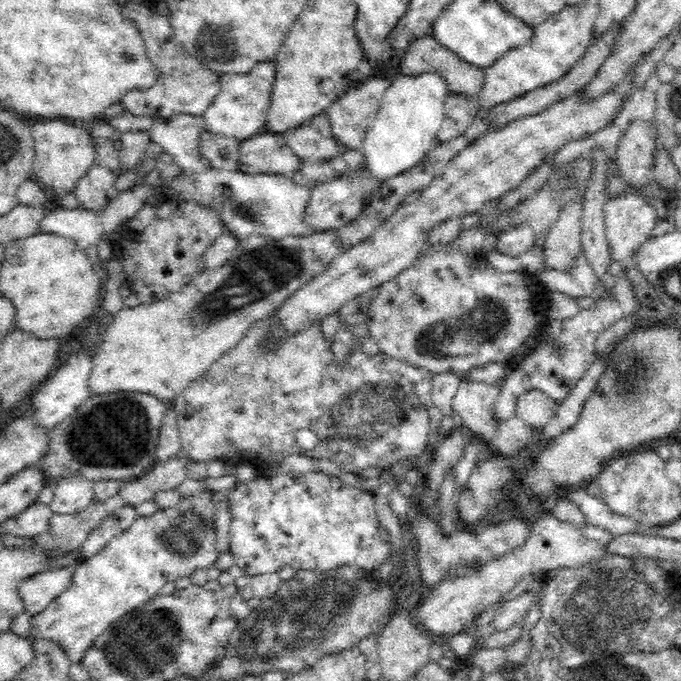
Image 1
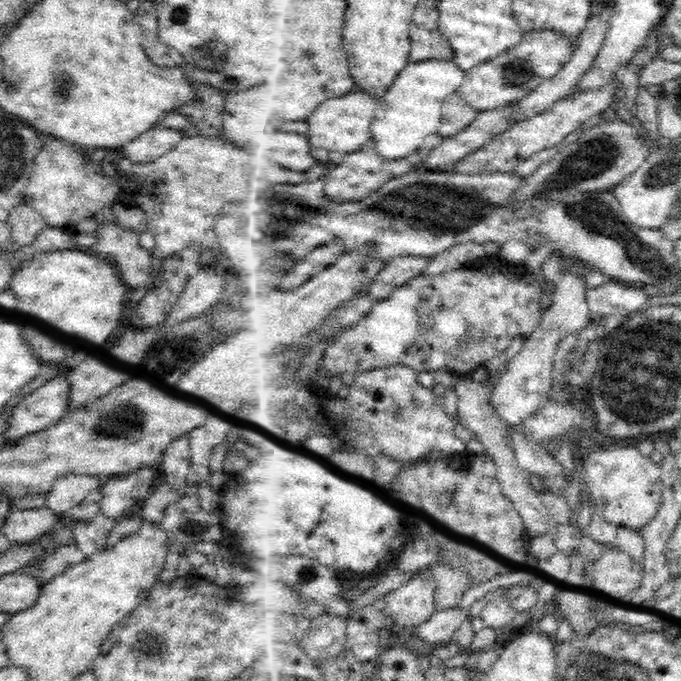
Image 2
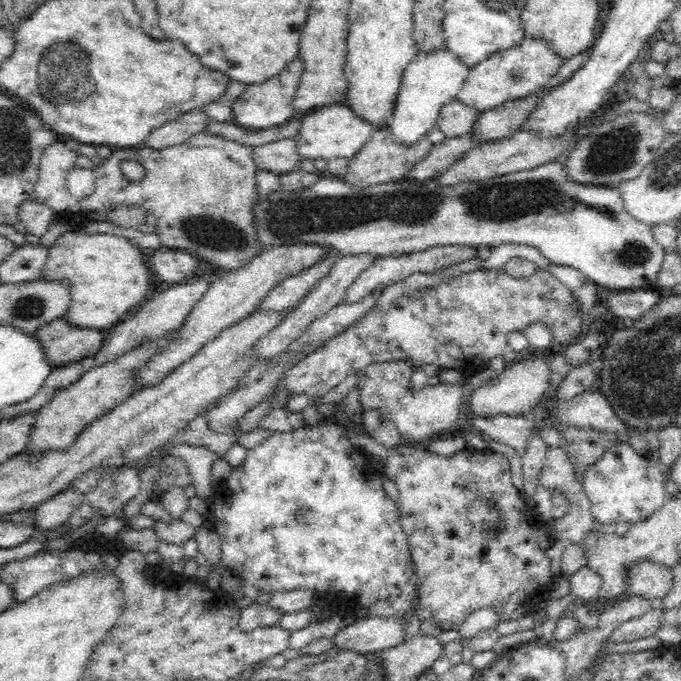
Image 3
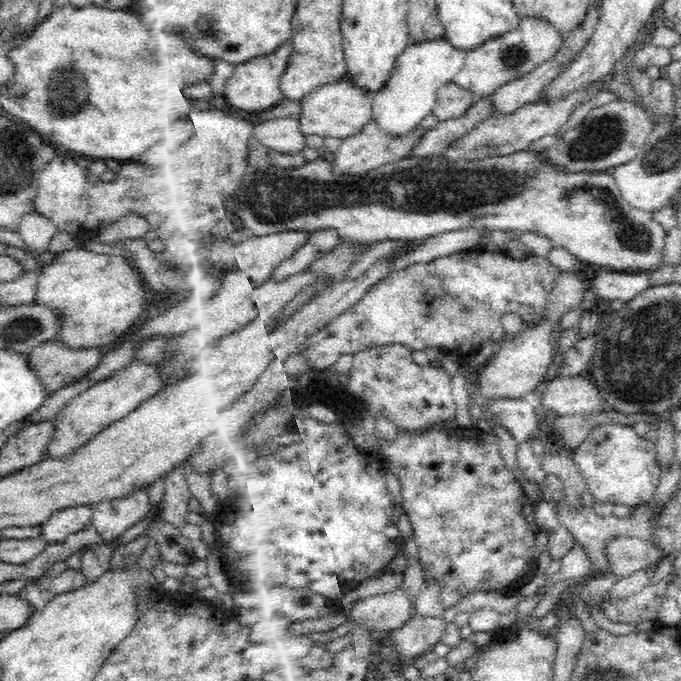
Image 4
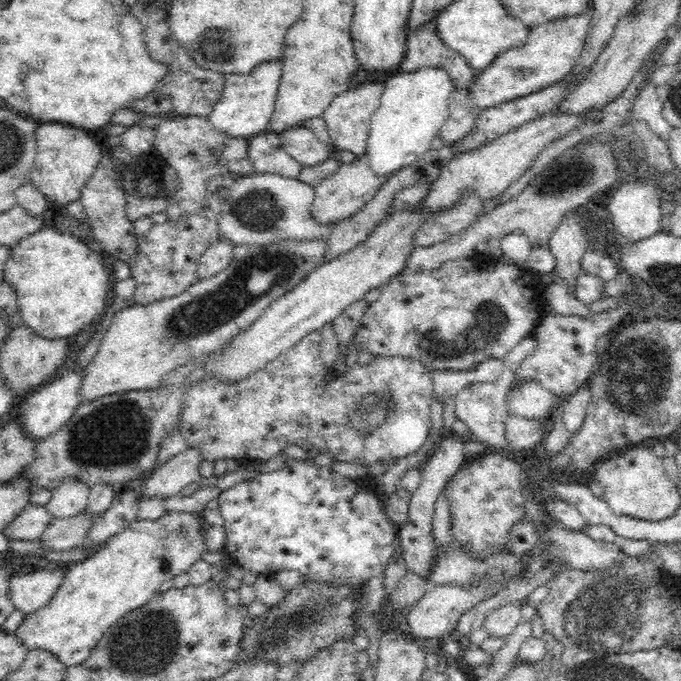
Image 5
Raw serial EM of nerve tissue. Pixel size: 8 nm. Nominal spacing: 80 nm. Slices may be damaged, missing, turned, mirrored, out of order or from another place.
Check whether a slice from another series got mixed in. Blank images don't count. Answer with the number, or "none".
none

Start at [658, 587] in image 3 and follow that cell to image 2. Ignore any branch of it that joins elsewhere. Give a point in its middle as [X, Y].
[615, 572]

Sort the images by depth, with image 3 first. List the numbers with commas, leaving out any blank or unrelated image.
3, 4, 2, 5, 1

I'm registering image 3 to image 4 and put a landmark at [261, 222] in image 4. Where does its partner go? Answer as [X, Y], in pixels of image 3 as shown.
[266, 239]

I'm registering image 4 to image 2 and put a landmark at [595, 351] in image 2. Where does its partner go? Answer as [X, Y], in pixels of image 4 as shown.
[592, 335]

